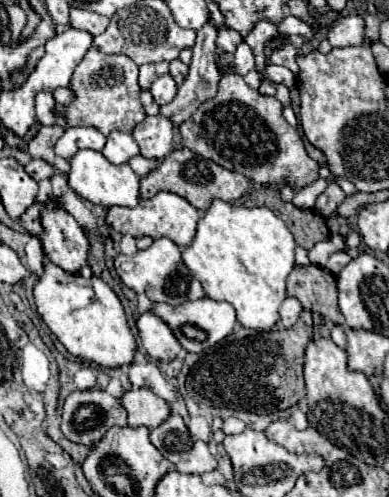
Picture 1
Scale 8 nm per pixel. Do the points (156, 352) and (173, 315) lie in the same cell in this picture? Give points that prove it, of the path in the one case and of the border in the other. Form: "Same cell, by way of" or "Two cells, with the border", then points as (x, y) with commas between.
Two cells, with the border (152, 310), (159, 318), (162, 318), (169, 324), (169, 328), (173, 331), (175, 338), (179, 340), (183, 352)

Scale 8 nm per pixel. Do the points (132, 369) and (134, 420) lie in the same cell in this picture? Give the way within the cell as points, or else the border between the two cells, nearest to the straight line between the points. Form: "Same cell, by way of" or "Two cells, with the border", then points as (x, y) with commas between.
Two cells, with the border (132, 387), (136, 389), (148, 388), (151, 392), (165, 400), (167, 404), (173, 406)

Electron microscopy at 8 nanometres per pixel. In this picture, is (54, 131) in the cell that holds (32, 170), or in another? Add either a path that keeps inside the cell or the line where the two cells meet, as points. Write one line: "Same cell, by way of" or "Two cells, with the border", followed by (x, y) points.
Two cells, with the border (33, 159), (46, 160), (47, 162), (49, 162), (49, 164), (51, 164), (51, 166), (53, 166), (53, 168), (56, 168), (56, 171)

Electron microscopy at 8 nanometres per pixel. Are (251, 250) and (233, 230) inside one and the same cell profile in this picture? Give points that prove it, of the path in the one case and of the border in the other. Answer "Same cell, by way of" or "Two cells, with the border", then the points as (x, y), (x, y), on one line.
Same cell, by way of (244, 240)

